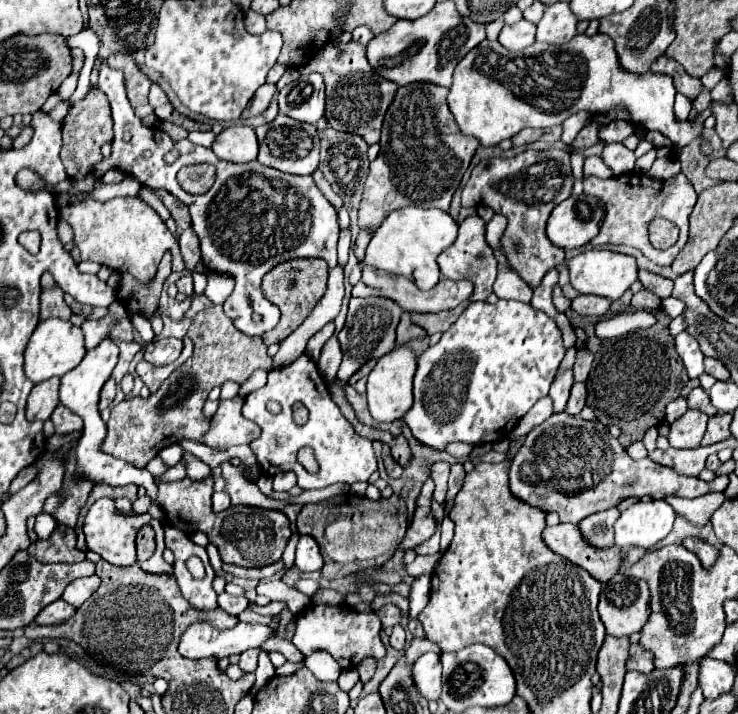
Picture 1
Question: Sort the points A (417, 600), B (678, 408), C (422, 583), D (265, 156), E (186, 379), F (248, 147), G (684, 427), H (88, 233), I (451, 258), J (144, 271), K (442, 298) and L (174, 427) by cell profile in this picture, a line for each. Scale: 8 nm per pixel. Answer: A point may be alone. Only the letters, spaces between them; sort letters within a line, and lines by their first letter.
A C
B
D
E L
F
G
H J
I
K

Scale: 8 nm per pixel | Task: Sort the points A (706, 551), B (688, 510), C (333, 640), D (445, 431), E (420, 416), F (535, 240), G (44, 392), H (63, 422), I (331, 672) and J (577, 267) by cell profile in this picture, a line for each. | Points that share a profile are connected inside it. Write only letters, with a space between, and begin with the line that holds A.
A
B
C
D E
F
G
H
I
J

